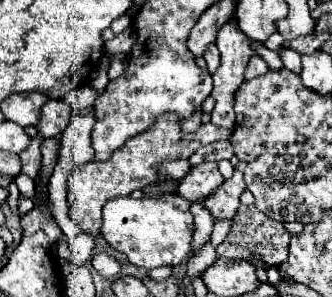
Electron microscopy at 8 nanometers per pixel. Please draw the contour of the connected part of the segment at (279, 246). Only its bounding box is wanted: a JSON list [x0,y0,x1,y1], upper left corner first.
[216,205,290,265]

